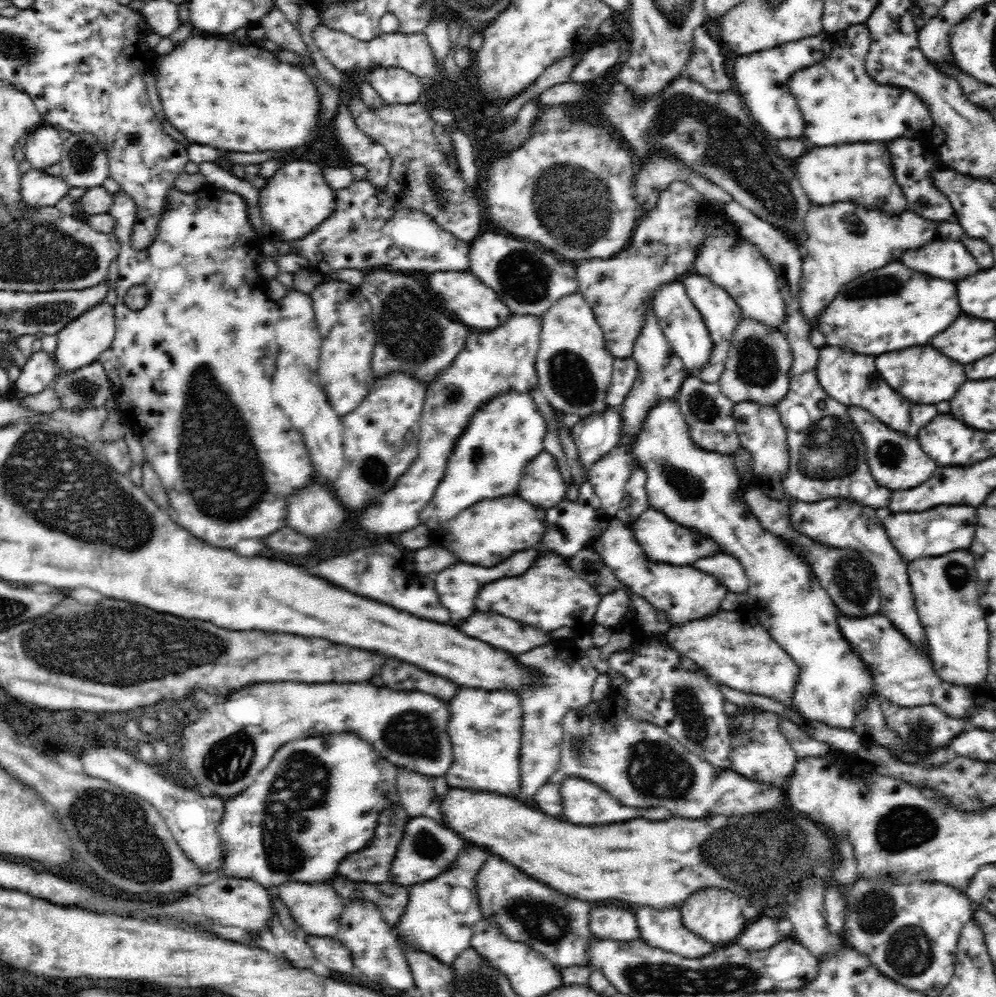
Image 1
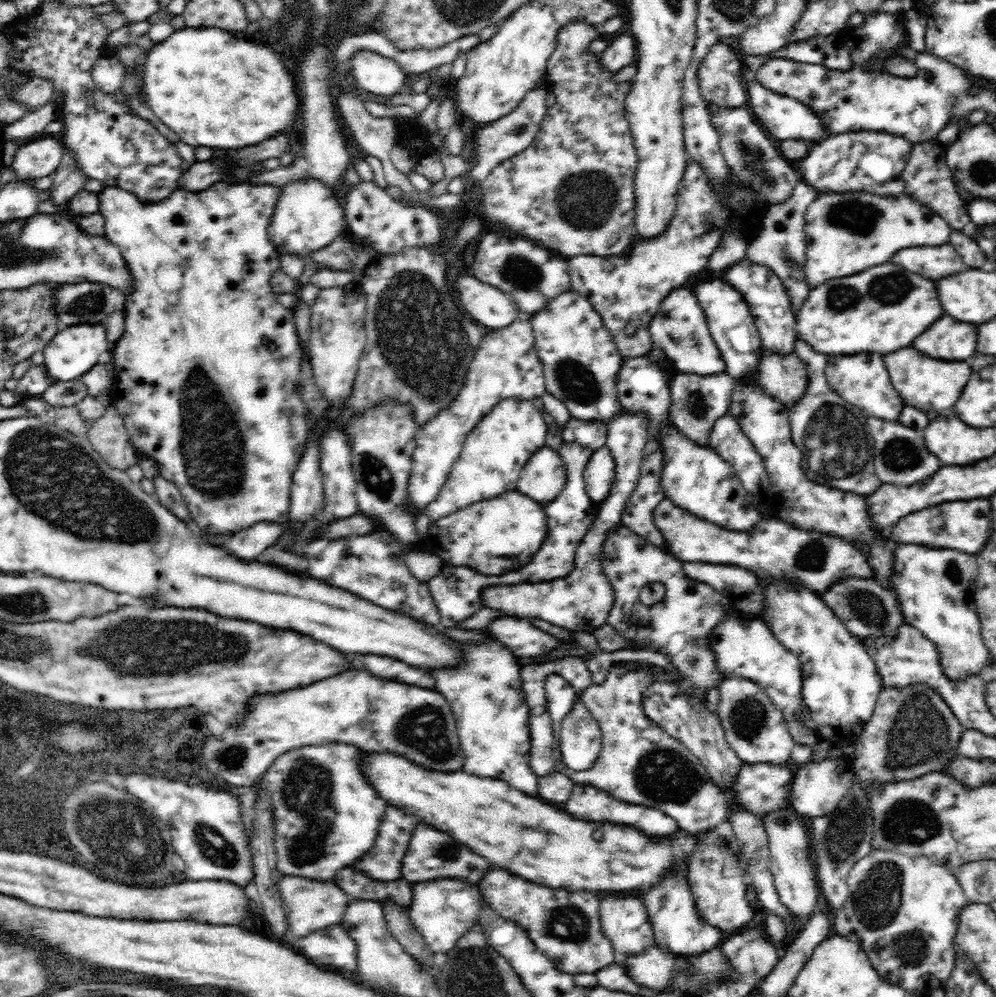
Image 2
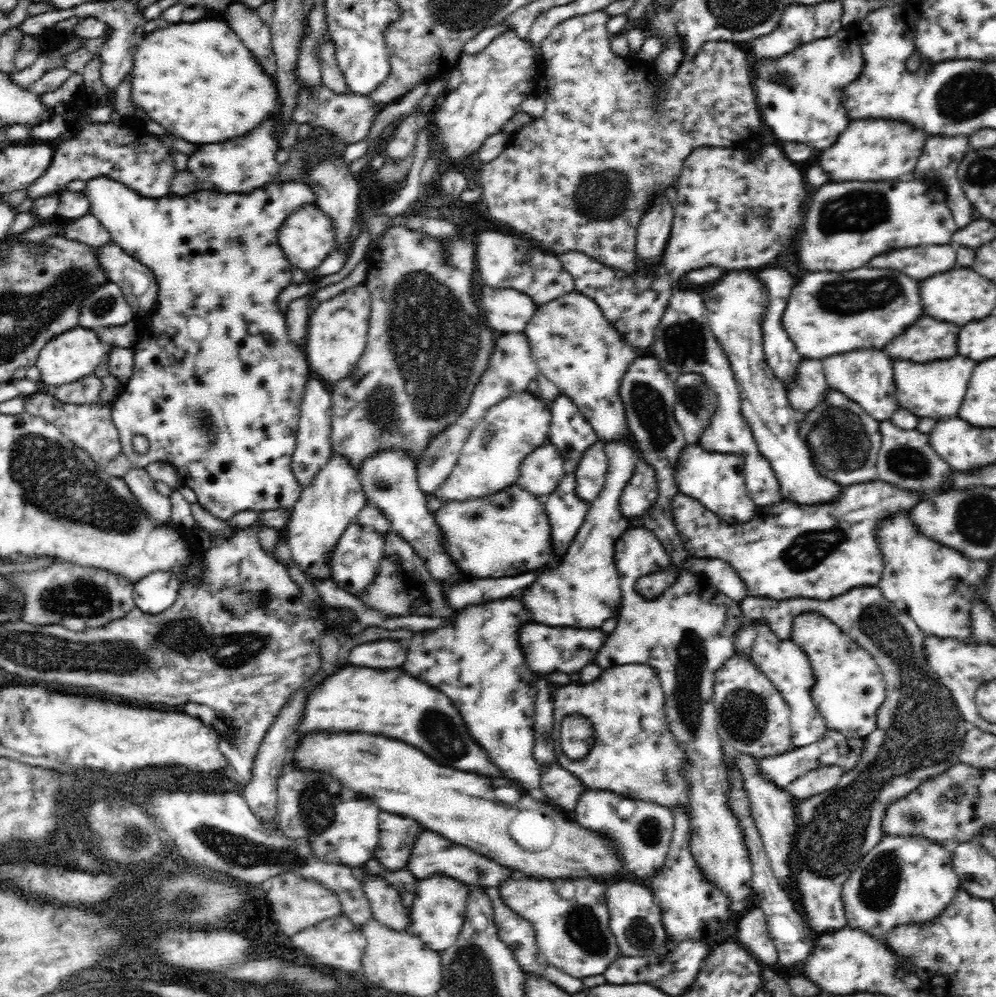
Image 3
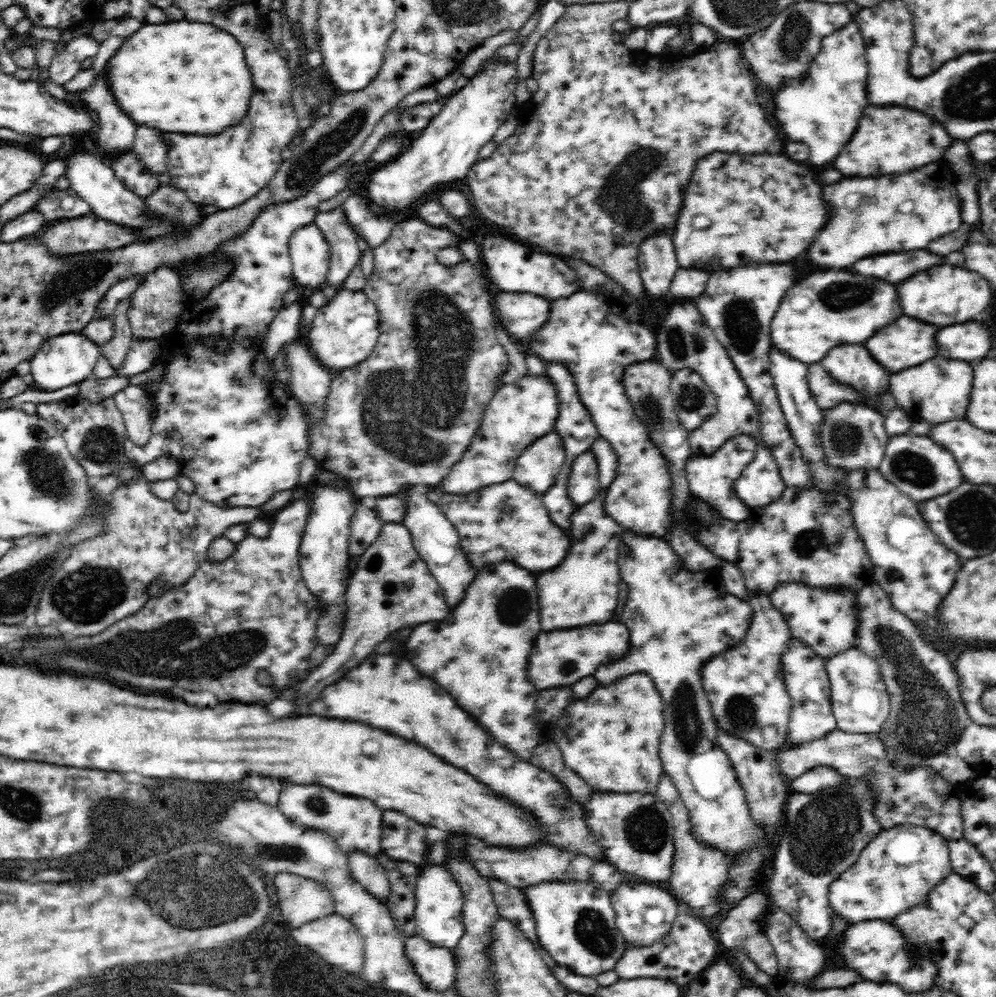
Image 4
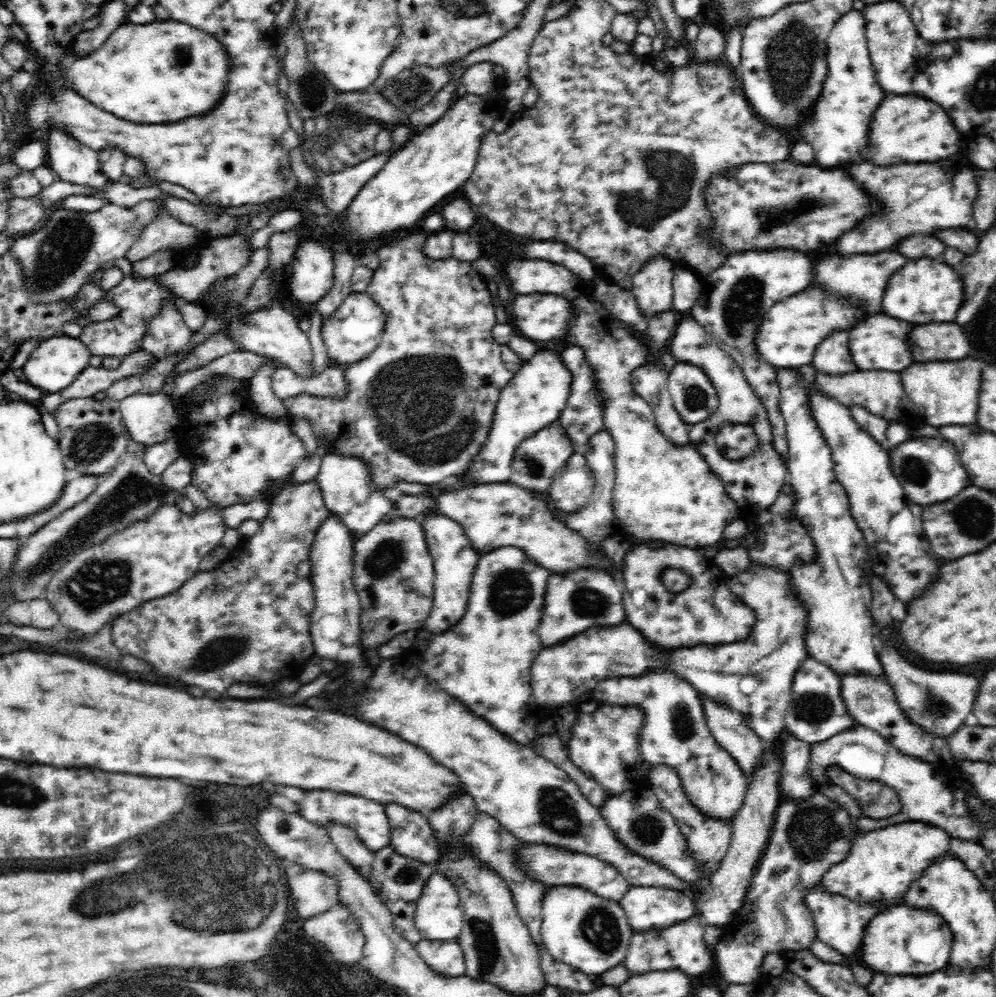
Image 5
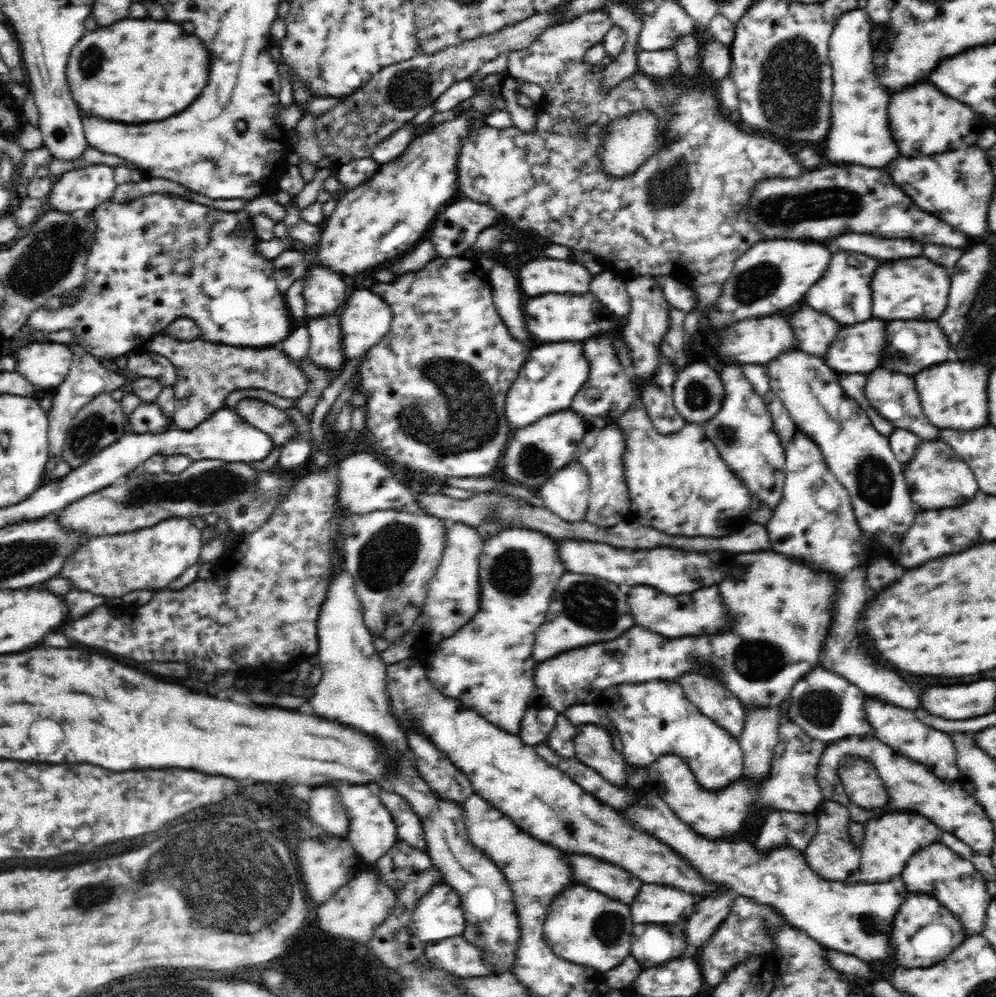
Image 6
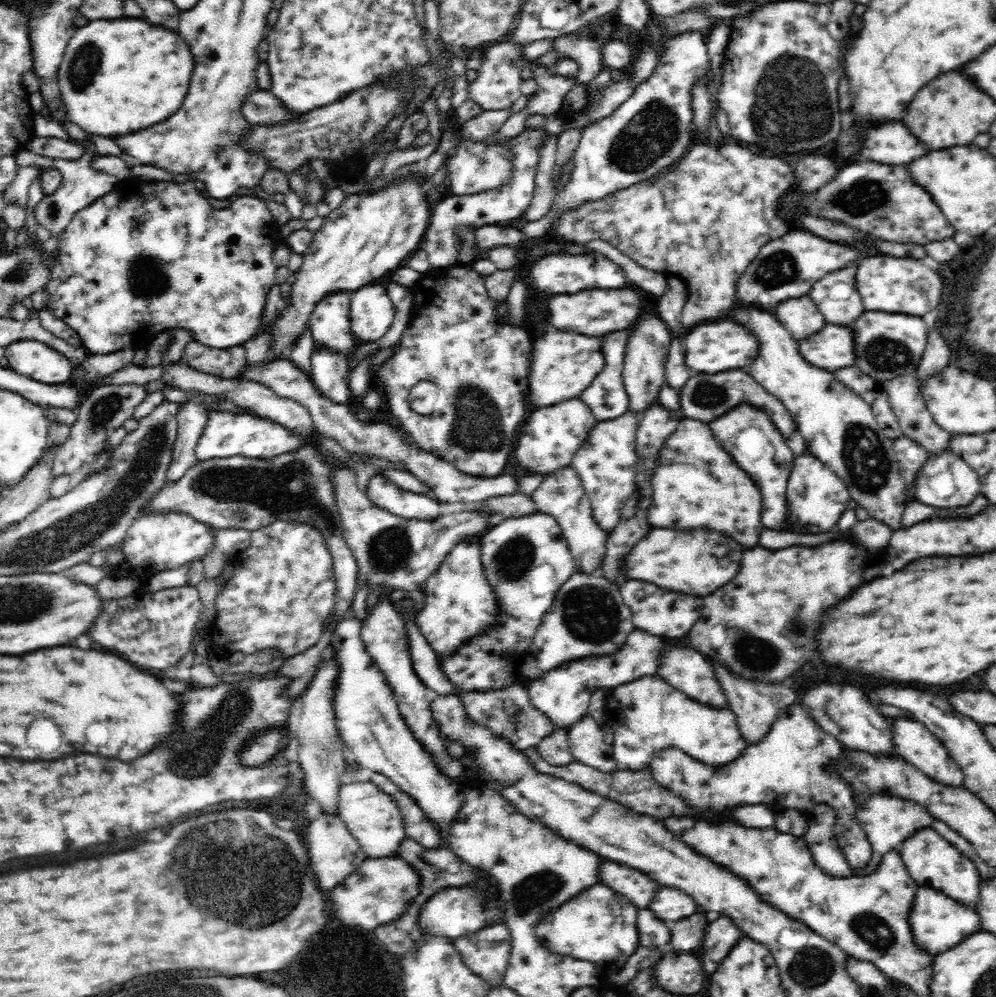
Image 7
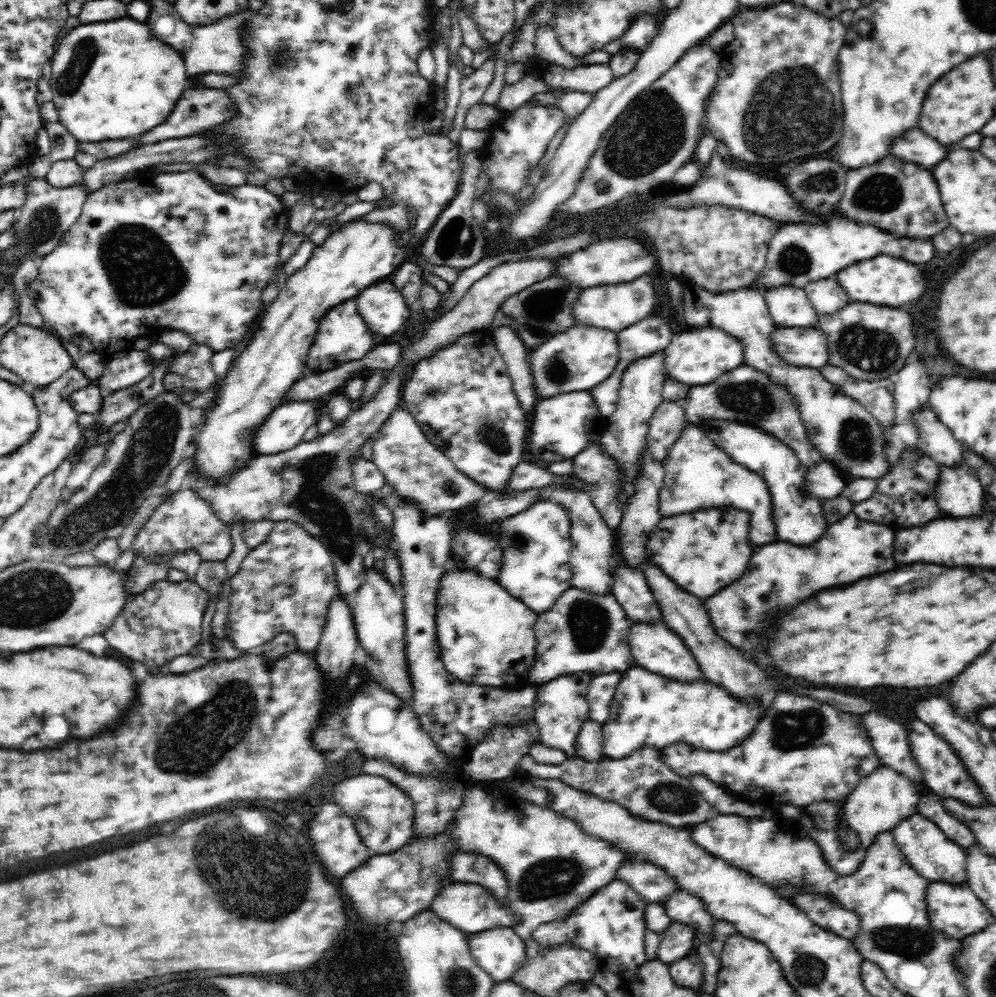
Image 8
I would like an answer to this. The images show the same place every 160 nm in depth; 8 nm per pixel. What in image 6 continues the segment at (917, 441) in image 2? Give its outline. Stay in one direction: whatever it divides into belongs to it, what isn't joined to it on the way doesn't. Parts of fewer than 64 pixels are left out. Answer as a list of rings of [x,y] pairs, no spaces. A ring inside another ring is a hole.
[[[939,439],[923,440],[913,453],[914,457],[904,463],[902,470],[911,500],[921,510],[938,510],[961,506],[969,502],[979,490],[972,470],[954,454],[952,448]]]

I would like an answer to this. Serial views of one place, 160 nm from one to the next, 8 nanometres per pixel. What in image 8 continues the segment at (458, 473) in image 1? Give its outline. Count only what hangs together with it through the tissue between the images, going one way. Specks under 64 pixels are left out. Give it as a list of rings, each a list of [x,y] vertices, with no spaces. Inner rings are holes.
[[[576,324],[538,344],[530,353],[529,367],[536,395],[549,399],[557,394],[593,389],[608,378],[618,362],[617,334],[614,331]]]

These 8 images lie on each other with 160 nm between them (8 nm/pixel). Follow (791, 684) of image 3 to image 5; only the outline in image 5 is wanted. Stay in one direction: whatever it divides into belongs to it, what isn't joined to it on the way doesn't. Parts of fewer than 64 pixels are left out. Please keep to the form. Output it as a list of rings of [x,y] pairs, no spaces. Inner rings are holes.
[[[810,656],[794,672],[791,701],[786,714],[785,730],[799,741],[822,742],[832,738],[842,730],[854,727],[854,721],[848,717],[840,694],[840,675],[818,659]]]

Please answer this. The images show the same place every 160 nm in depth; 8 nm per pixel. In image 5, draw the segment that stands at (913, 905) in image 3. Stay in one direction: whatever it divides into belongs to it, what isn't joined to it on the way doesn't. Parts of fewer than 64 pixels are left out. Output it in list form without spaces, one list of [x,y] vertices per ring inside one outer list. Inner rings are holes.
[[[901,822],[883,829],[868,831],[853,840],[848,856],[841,863],[827,870],[822,885],[826,892],[840,894],[860,905],[884,908],[902,905],[910,885],[941,856],[948,854],[949,842],[950,836],[946,831],[921,822]]]

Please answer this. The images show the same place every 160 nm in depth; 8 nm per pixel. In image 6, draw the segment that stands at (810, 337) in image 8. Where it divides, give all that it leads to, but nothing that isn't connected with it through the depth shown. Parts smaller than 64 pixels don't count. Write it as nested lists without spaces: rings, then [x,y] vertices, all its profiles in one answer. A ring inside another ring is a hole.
[[[878,317],[866,319],[838,331],[835,341],[831,344],[825,362],[838,374],[867,375],[875,368],[883,366],[887,345],[887,321]]]

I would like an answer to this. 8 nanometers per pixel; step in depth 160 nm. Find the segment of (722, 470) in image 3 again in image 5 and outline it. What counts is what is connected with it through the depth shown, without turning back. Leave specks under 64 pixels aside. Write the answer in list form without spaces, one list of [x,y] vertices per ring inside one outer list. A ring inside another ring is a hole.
[[[722,425],[716,445],[720,455],[729,462],[750,458],[758,450],[759,440],[751,426]]]

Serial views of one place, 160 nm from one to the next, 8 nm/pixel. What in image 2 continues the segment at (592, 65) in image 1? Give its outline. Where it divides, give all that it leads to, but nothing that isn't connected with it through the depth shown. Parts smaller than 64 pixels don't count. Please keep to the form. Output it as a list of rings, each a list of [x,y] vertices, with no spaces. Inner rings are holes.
[[[620,35],[617,38],[606,42],[606,48],[596,54],[598,57],[598,69],[614,73],[628,64],[636,61],[636,41],[634,37]]]

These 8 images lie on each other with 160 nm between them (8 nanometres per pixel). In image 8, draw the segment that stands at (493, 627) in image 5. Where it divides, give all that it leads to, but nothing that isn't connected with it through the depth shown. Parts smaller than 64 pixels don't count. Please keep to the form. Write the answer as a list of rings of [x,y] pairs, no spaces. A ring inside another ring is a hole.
[[[538,502],[519,514],[499,521],[498,547],[502,549],[502,566],[496,583],[505,588],[512,597],[520,599],[524,605],[535,613],[549,611],[563,592],[572,587],[574,574],[569,560],[573,555],[570,536],[570,521],[567,511],[554,502]]]

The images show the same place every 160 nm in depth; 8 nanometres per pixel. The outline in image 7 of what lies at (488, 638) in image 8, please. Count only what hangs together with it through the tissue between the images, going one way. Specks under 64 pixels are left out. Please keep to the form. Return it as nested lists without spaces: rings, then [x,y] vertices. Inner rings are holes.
[[[464,538],[455,544],[422,591],[422,609],[412,617],[412,621],[438,656],[452,654],[468,638],[494,624],[498,603],[494,601],[494,589],[490,588],[483,574],[481,543],[478,540],[471,542]]]

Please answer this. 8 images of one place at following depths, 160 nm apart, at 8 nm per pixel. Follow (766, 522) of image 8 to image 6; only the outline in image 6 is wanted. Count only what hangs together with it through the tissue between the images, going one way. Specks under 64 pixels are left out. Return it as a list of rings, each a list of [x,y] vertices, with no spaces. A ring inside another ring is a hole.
[[[636,398],[636,400],[630,404],[628,410],[624,410],[622,414],[618,414],[618,418],[614,418],[613,424],[616,425],[618,431],[622,431],[623,438],[625,438],[625,452],[622,457],[622,465],[626,489],[628,489],[629,493],[629,514],[627,521],[636,521],[636,523],[642,526],[654,528],[670,536],[722,538],[728,536],[728,534],[738,532],[738,530],[742,530],[743,524],[740,524],[740,522],[748,522],[748,520],[750,520],[748,515],[751,503],[753,502],[750,491],[748,491],[746,485],[728,469],[728,466],[721,458],[720,452],[718,452],[716,444],[706,437],[706,431],[704,431],[701,424],[687,422],[682,431],[672,434],[660,433],[656,430],[655,424],[650,420],[646,405],[641,398]]]

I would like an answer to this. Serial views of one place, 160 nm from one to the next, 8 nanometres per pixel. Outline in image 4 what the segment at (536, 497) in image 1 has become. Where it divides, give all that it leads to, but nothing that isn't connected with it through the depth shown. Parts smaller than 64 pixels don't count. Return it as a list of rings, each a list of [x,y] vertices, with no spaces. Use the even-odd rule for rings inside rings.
[[[550,431],[518,457],[513,481],[537,494],[543,494],[555,483],[564,462],[563,443]]]

